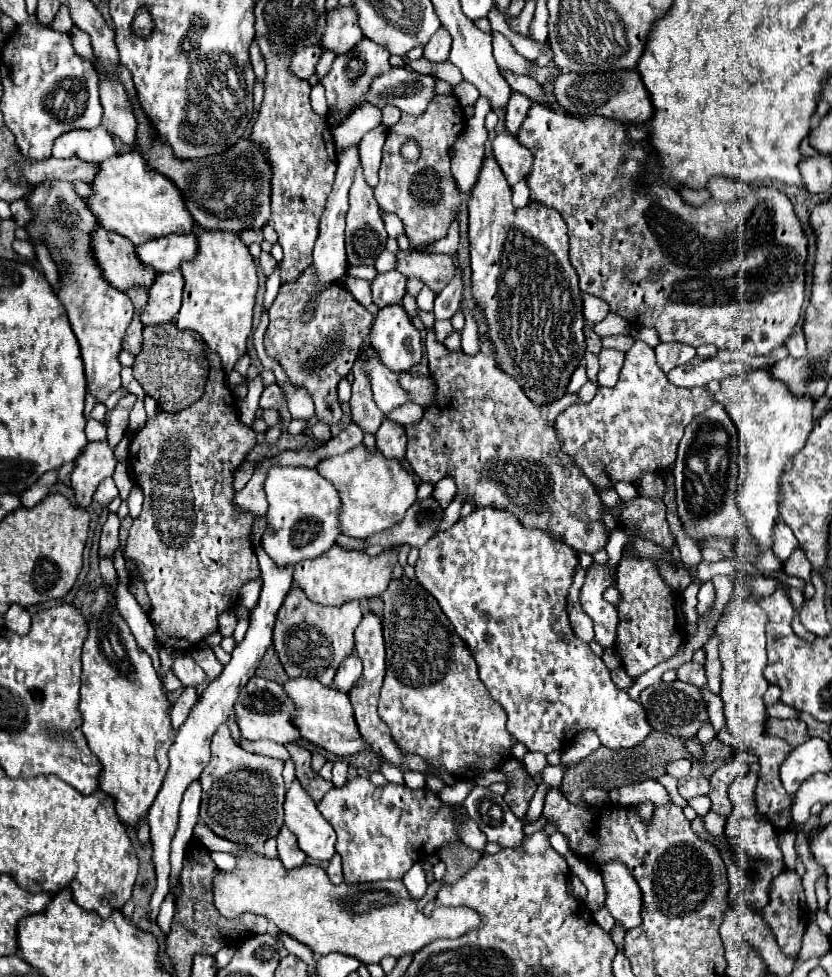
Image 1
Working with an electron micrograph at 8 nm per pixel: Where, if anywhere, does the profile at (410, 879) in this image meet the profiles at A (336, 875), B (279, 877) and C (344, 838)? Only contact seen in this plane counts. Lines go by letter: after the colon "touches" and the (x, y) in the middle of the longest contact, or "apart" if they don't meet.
A: apart
B: touches (407, 891)
C: touches (410, 868)

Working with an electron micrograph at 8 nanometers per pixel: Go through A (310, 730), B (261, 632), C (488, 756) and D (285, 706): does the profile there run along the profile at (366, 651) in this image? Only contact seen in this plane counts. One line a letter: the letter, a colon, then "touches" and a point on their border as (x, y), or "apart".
A: touches (356, 722)
B: apart
C: touches (378, 700)
D: apart

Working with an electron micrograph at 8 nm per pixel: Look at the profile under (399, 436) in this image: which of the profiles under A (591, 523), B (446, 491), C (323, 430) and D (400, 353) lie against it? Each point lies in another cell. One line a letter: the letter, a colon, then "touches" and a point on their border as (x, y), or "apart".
A: touches (406, 444)
B: apart
C: apart
D: apart

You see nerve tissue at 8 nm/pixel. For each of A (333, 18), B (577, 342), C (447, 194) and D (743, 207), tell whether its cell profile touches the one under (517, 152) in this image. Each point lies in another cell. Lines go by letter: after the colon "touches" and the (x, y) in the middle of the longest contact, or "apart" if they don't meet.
A: apart
B: touches (502, 170)
C: apart
D: touches (530, 151)

